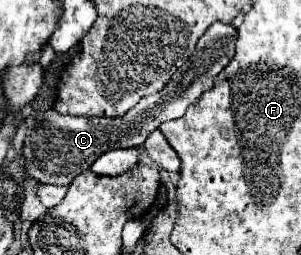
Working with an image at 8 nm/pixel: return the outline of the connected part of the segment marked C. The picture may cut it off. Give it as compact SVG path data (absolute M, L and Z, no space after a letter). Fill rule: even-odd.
M214 22L204 36L198 40L194 54L182 64L180 70L174 72L174 76L168 80L168 84L162 88L162 92L156 92L152 96L142 98L132 110L128 110L124 116L118 118L86 118L86 116L62 116L56 110L46 112L32 112L26 114L26 168L32 178L44 184L54 186L68 186L74 176L86 172L92 162L102 156L108 150L114 148L130 148L140 146L152 134L158 124L166 120L180 118L188 106L192 106L204 90L214 86L214 78L222 72L222 68L228 66L234 50L236 50L236 38L238 30L232 24Z

